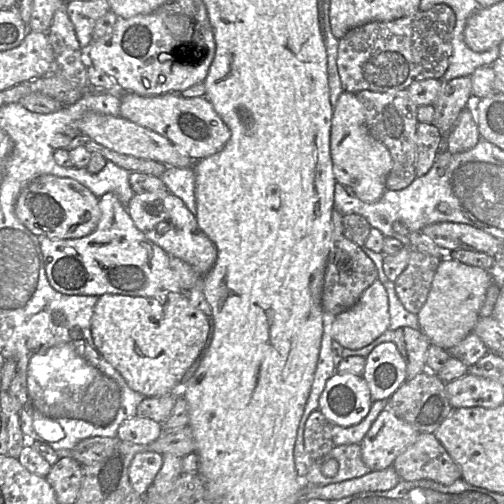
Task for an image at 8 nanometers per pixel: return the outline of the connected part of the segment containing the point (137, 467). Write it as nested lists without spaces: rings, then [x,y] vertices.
[[[145,451],[137,453],[129,466],[129,480],[139,495],[144,495],[163,465],[163,455]]]

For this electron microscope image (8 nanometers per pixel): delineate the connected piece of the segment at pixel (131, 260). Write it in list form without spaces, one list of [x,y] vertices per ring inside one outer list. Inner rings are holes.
[[[108,192],[99,198],[101,216],[96,229],[87,236],[55,240],[40,237],[40,247],[45,260],[45,270],[50,285],[67,295],[94,295],[106,293],[142,297],[165,297],[183,292],[177,276],[170,266],[170,256],[151,242],[135,225],[125,205],[117,195]]]

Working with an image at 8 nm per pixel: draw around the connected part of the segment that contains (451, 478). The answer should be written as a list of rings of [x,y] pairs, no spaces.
[[[421,432],[405,451],[396,457],[393,468],[401,480],[432,480],[451,485],[461,478],[458,465],[432,433]]]

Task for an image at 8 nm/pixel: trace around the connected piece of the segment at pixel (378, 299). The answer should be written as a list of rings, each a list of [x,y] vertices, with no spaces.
[[[376,279],[354,307],[335,316],[332,337],[343,348],[358,350],[382,335],[389,324],[388,295]]]

